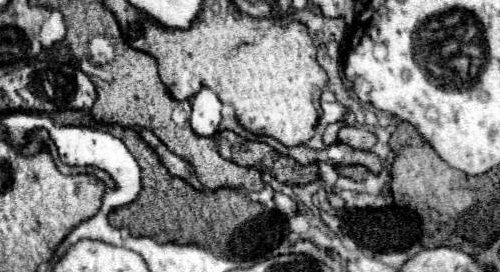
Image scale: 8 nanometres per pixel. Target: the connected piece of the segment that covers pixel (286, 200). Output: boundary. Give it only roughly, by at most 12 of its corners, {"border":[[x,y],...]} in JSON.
{"border":[[275,193],[275,205],[285,217],[297,215],[297,203]]}

